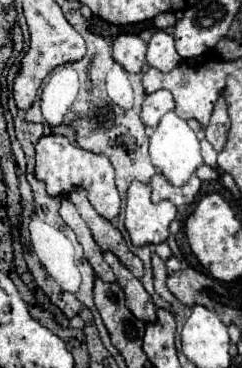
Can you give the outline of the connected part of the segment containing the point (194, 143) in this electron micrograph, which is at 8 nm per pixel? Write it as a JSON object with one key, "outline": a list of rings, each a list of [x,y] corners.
{"outline":[[[169,112],[161,118],[159,126],[155,128],[153,136],[151,136],[151,144],[149,144],[149,154],[151,154],[151,162],[153,166],[165,176],[165,180],[173,186],[183,186],[193,174],[195,170],[203,164],[201,152],[199,152],[199,140],[195,136],[195,132],[187,126],[187,122],[183,118],[179,118],[175,112]]]}

